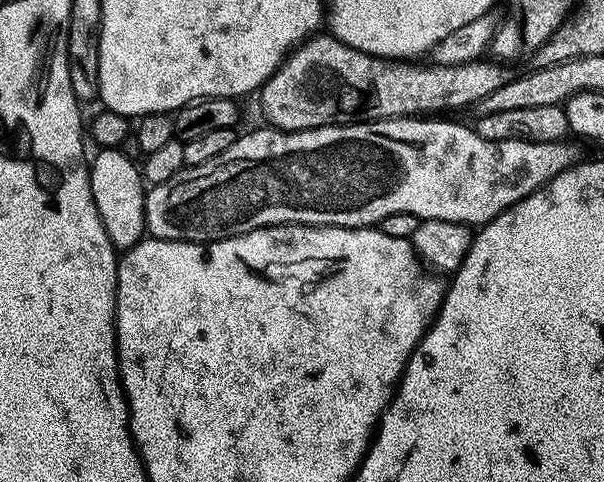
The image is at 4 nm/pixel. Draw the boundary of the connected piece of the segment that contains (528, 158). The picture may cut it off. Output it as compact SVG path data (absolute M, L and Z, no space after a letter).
M402 116L398 120L366 120L355 124L327 124L321 128L307 128L301 132L281 132L279 128L263 126L256 128L249 136L237 135L234 146L226 150L218 158L210 158L210 162L202 162L198 166L185 166L181 172L174 174L170 182L151 185L144 198L144 226L149 237L158 240L185 240L191 244L215 244L217 240L225 240L231 236L241 236L253 232L256 228L271 228L277 224L307 224L326 228L371 228L379 226L382 218L390 218L390 214L409 212L422 220L445 220L469 226L489 224L498 214L502 214L510 206L514 206L522 198L526 198L534 190L548 184L568 168L577 163L578 157L574 149L568 145L567 139L554 142L535 144L529 140L487 140L477 134L475 127L455 124L452 118L413 118Z

